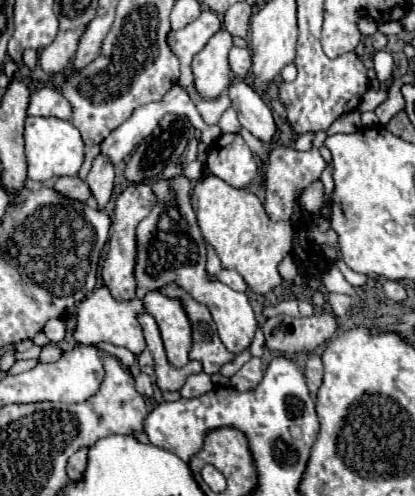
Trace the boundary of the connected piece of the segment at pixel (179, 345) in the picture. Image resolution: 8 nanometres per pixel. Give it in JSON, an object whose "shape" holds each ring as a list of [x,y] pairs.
{"shape":[[[153,291],[147,293],[143,301],[145,311],[155,317],[161,329],[161,337],[171,365],[175,367],[187,365],[191,351],[191,323],[179,299],[171,299],[161,291]]]}

